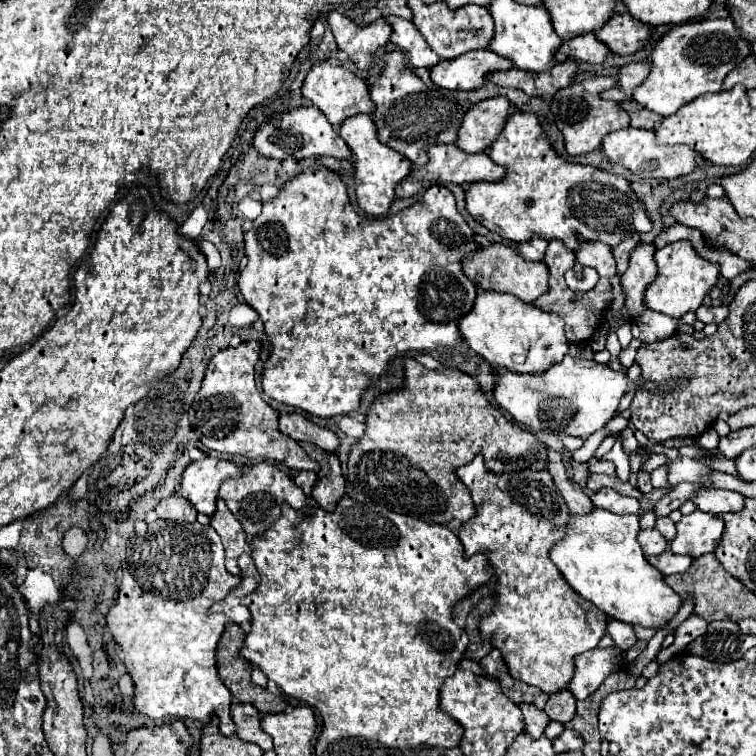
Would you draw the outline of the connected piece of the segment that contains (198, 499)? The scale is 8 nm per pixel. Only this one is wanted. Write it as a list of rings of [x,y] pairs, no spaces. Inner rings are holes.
[[[206,457],[186,467],[182,475],[180,493],[196,507],[198,513],[212,517],[216,511],[216,499],[218,499],[220,485],[226,479],[238,477],[240,473],[242,471],[232,461]]]

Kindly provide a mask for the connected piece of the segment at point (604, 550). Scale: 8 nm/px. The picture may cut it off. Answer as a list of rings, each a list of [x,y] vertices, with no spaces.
[[[596,507],[586,517],[570,517],[566,537],[552,547],[550,555],[570,587],[602,613],[634,627],[640,625],[660,631],[680,611],[682,599],[664,583],[660,571],[646,561],[636,541],[638,531],[638,515],[616,515]]]

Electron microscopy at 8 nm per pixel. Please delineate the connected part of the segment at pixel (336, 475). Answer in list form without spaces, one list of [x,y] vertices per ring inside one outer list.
[[[322,453],[320,459],[320,473],[318,473],[318,481],[316,487],[312,491],[312,497],[316,503],[320,503],[320,507],[324,511],[334,511],[338,501],[344,497],[346,489],[344,489],[344,475],[342,475],[342,467],[336,455],[332,453]]]

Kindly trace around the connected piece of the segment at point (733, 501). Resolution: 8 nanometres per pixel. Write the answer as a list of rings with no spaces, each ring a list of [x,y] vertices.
[[[710,489],[700,491],[692,497],[698,509],[712,511],[712,513],[728,513],[728,511],[740,511],[744,505],[746,495],[740,495],[738,491],[724,491],[724,489]]]

